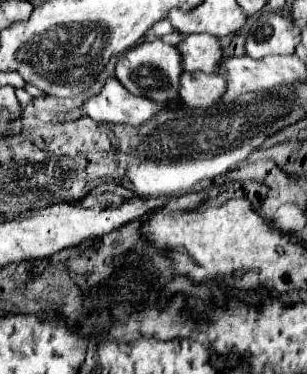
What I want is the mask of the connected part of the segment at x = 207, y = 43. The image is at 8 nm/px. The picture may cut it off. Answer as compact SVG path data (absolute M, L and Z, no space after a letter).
M212 34L184 36L176 48L182 56L184 72L216 74L216 66L220 66L220 58L224 58L224 50L218 38Z

